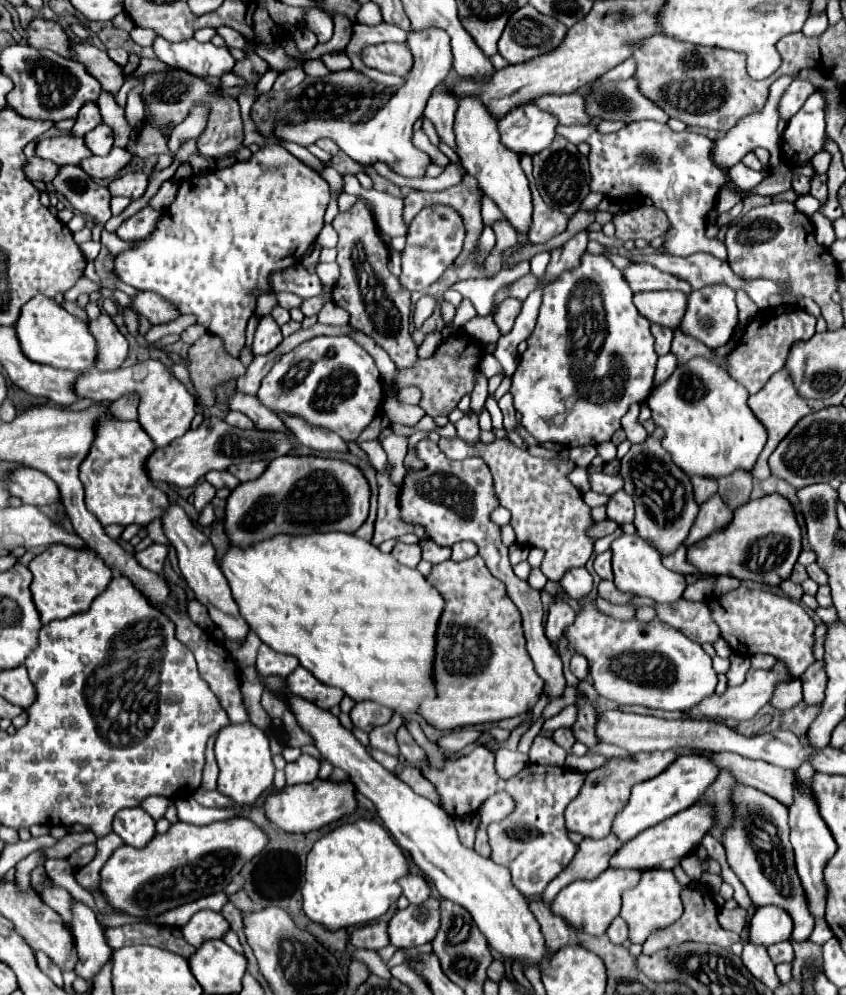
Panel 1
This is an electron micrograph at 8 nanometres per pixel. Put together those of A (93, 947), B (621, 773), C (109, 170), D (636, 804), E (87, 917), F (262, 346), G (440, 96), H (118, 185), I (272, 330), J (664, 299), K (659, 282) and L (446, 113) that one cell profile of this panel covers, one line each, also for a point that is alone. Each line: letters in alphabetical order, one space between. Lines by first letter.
A E
B
C
D
F I
G L
H
J
K

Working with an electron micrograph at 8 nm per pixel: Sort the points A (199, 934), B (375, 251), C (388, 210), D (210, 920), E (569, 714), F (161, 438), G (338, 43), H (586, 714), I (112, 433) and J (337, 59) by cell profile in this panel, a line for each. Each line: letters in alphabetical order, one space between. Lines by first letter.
A D
B
C
E
F
G
H
I
J

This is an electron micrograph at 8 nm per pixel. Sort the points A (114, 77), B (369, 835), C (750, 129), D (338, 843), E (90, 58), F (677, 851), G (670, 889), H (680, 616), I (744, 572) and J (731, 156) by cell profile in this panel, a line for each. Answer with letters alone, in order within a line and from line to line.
A E
B D
C J
F
G
H
I

